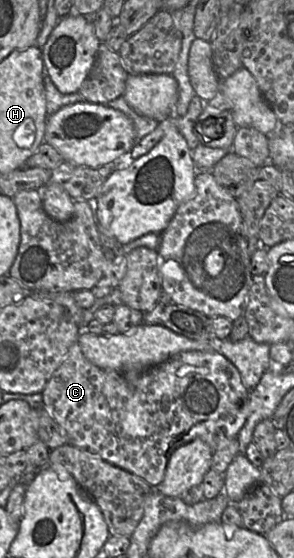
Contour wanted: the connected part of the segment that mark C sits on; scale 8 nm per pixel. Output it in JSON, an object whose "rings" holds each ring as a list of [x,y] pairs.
{"rings":[[[76,342],[46,383],[42,396],[47,411],[68,433],[68,443],[97,453],[155,487],[164,479],[170,456],[177,447],[200,438],[217,451],[237,437],[248,417],[250,391],[243,384],[238,369],[217,350],[184,351],[146,370],[136,379],[124,379],[116,371],[104,370],[91,363]]]}

